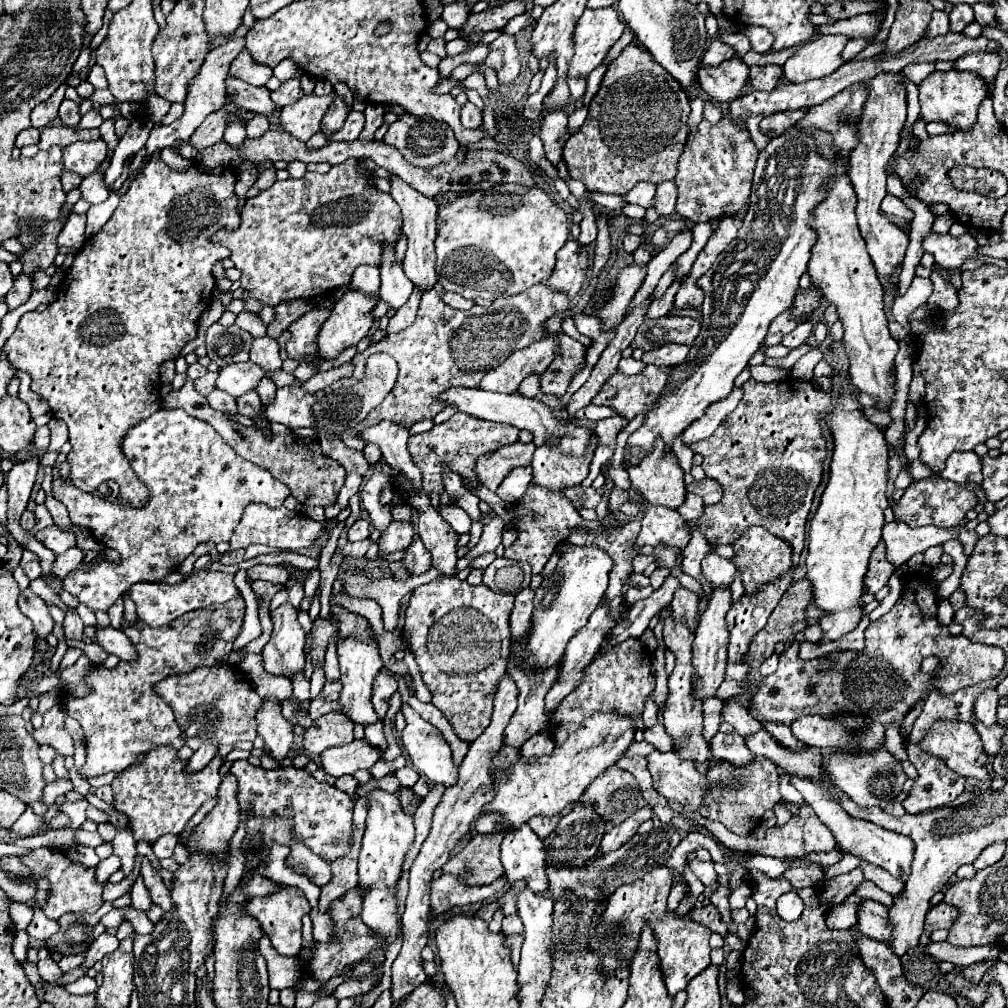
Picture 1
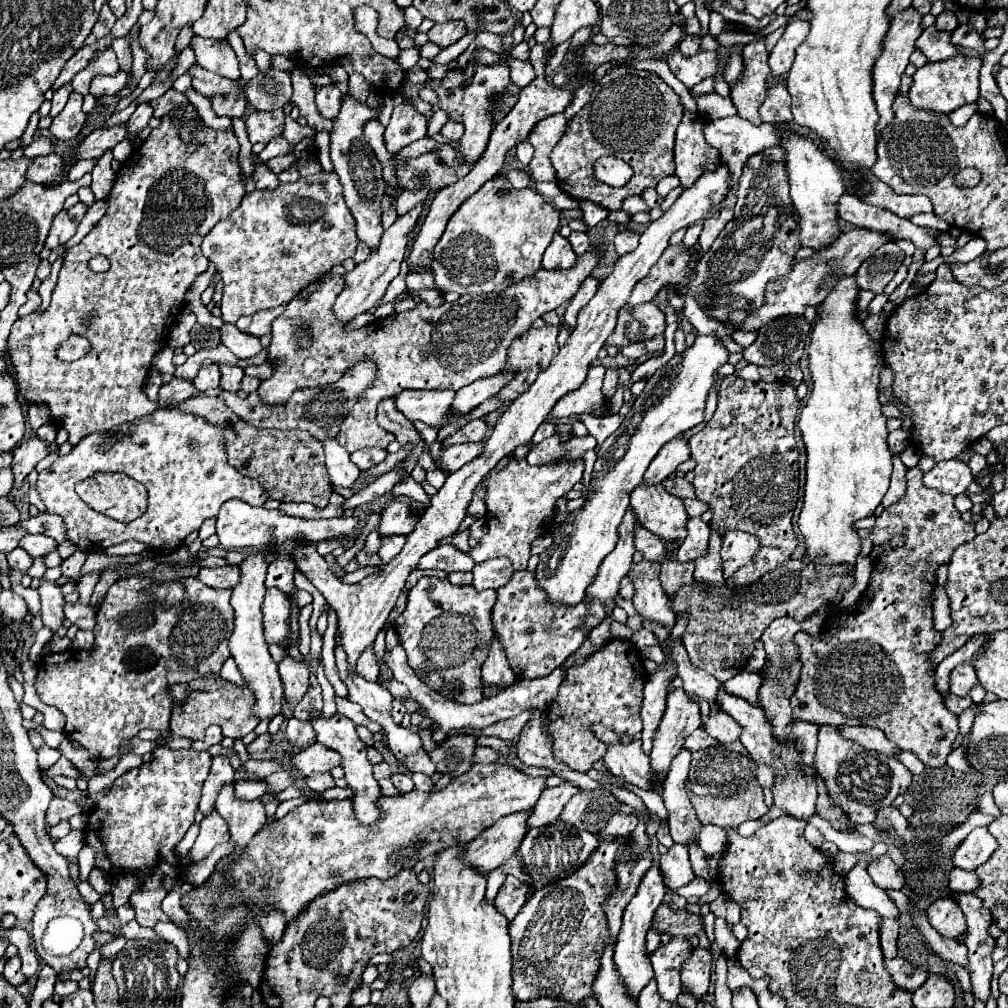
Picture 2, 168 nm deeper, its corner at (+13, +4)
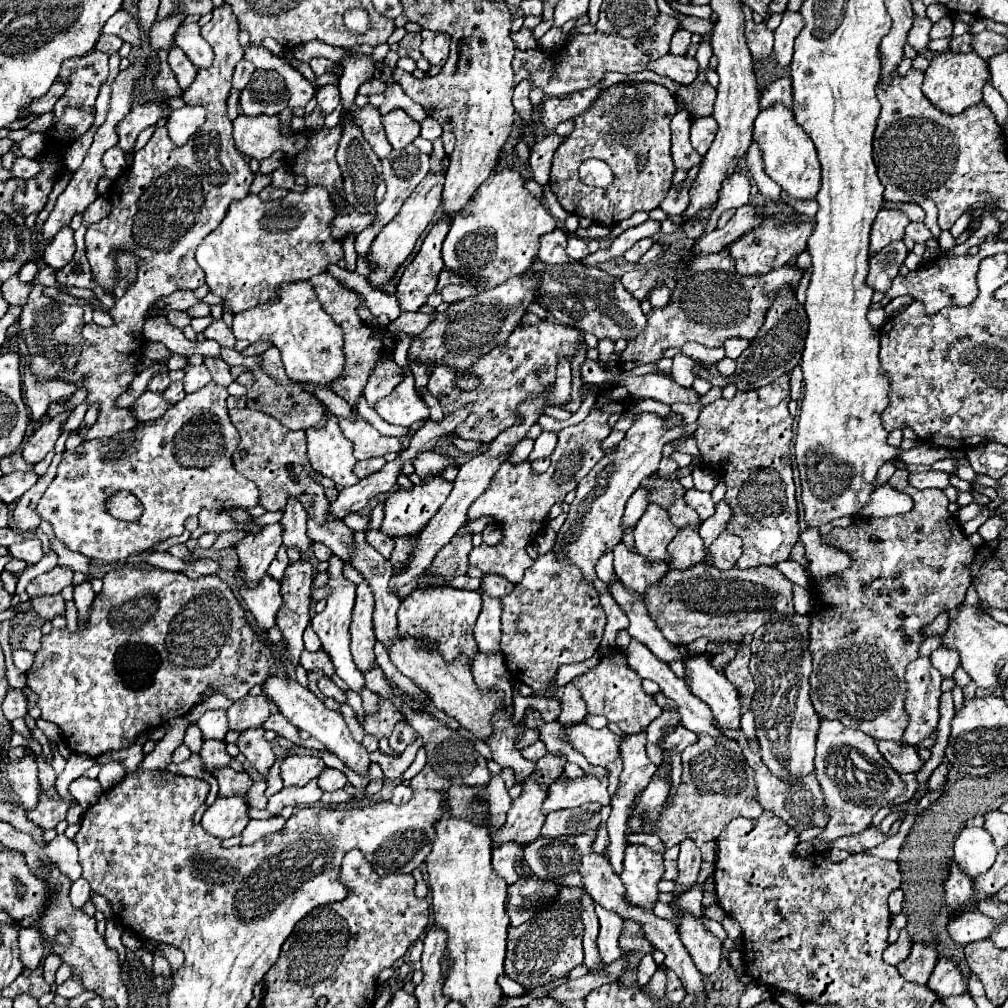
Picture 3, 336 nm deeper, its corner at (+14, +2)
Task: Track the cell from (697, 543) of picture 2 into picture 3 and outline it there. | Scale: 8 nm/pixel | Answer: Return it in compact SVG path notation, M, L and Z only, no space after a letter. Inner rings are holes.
M676 500L670 508L670 518L672 522L678 526L678 528L686 528L686 526L700 526L700 520L698 520L698 514L694 512L694 508L690 508L688 504L684 504L684 500Z

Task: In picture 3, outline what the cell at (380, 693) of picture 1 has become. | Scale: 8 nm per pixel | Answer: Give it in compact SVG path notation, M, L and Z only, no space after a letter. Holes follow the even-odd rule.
M362 582L356 586L356 604L352 612L352 624L350 624L350 636L352 636L352 656L354 664L360 672L368 672L376 666L374 656L374 626L372 626L372 614L374 614L374 596L370 588Z

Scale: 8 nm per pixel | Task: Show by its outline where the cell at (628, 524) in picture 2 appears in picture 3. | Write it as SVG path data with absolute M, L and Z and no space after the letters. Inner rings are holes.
M638 486L636 492L630 496L630 500L626 502L626 510L624 510L624 516L622 516L622 530L630 530L636 526L636 522L640 520L640 516L646 512L646 506L648 506L648 500L646 496L650 496L648 488L642 488Z

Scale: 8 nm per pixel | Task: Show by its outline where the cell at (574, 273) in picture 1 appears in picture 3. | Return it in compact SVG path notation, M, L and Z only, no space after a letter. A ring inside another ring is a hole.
M556 228L554 232L542 236L538 260L544 264L566 264L566 262L570 262L570 258L566 256L566 240L568 240L568 234L564 228Z

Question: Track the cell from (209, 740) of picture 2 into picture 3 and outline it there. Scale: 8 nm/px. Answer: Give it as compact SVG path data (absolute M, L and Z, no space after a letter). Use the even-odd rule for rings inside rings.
M208 710L196 722L196 726L202 730L204 740L224 740L224 736L228 732L228 722L226 722L224 710Z

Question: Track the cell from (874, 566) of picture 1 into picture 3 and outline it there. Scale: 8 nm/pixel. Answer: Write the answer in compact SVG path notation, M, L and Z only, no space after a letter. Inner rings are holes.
M696 564L688 570L668 570L660 586L646 590L644 604L648 606L656 626L672 644L686 646L702 636L718 644L718 652L708 656L714 668L724 674L724 666L730 664L738 642L742 642L746 634L752 634L762 624L770 622L774 612L782 616L796 612L792 588L794 584L774 566L758 566L750 570L716 570Z

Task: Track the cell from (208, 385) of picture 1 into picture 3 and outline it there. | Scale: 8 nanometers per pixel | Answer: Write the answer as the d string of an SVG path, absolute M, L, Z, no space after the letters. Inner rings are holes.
M144 392L136 402L134 402L134 414L138 418L138 422L146 422L146 420L154 420L158 416L162 416L166 410L170 410L172 404L166 404L166 398L162 396L162 392Z

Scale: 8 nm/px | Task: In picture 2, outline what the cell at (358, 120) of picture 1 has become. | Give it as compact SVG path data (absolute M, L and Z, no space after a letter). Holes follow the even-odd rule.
M293 70L291 72L291 82L293 82L291 102L299 108L301 116L307 118L309 126L313 126L317 130L331 130L331 120L321 118L319 112L317 112L317 106L315 106L315 86L309 80L309 76L303 74L301 70Z

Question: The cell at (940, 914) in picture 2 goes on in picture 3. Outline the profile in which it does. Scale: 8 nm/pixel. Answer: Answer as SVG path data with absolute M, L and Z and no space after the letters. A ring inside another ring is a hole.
M960 912L948 922L948 934L952 940L960 946L966 946L976 940L984 940L994 930L996 922L992 918L986 918L982 912Z

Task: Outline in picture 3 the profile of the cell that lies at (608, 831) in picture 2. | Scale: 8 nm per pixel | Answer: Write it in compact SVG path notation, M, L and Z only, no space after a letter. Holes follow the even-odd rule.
M600 824L600 826L598 826L596 840L594 840L594 844L592 844L592 850L594 850L594 852L598 852L598 854L602 854L606 846L608 846L608 832L606 832L606 824Z

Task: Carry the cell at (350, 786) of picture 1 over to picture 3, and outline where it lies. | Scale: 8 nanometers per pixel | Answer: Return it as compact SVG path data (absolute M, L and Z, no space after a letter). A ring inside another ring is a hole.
M310 780L306 786L284 786L278 794L274 794L268 800L268 810L276 816L284 806L310 806L320 802L322 788L318 786L318 780Z

